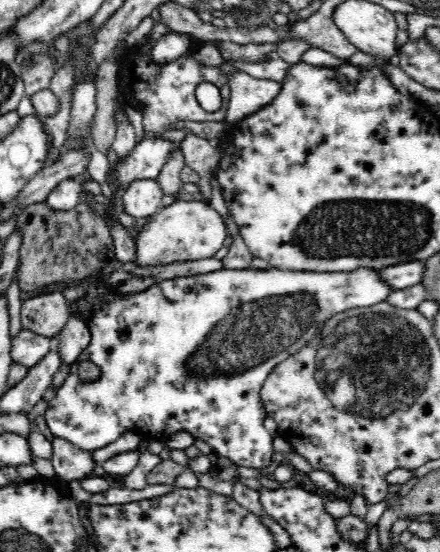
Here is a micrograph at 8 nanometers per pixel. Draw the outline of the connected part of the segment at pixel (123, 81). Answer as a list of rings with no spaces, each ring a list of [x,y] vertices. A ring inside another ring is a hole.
[[[162,17],[158,18],[152,26],[152,29],[142,38],[137,39],[129,50],[122,53],[118,60],[117,69],[117,85],[118,89],[123,91],[123,100],[117,100],[119,109],[122,111],[122,105],[129,105],[140,113],[142,117],[142,125],[145,133],[151,133],[152,136],[160,136],[166,131],[173,130],[178,121],[194,121],[194,123],[202,123],[202,121],[222,121],[226,119],[226,108],[232,100],[230,89],[230,80],[228,77],[232,73],[239,73],[238,68],[230,62],[222,60],[219,66],[210,66],[204,62],[200,62],[194,56],[196,48],[209,45],[209,42],[195,39],[192,47],[188,48],[182,55],[168,63],[158,63],[152,58],[152,49],[162,37],[175,33],[174,30],[168,28]],[[200,83],[211,83],[218,87],[223,97],[224,110],[216,113],[208,113],[204,111],[198,103],[195,96],[195,89]]]

